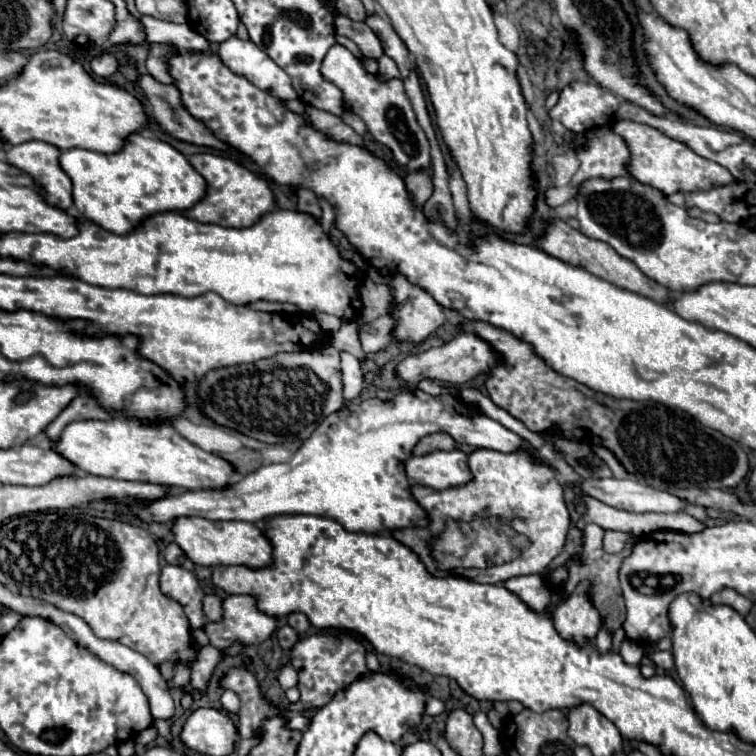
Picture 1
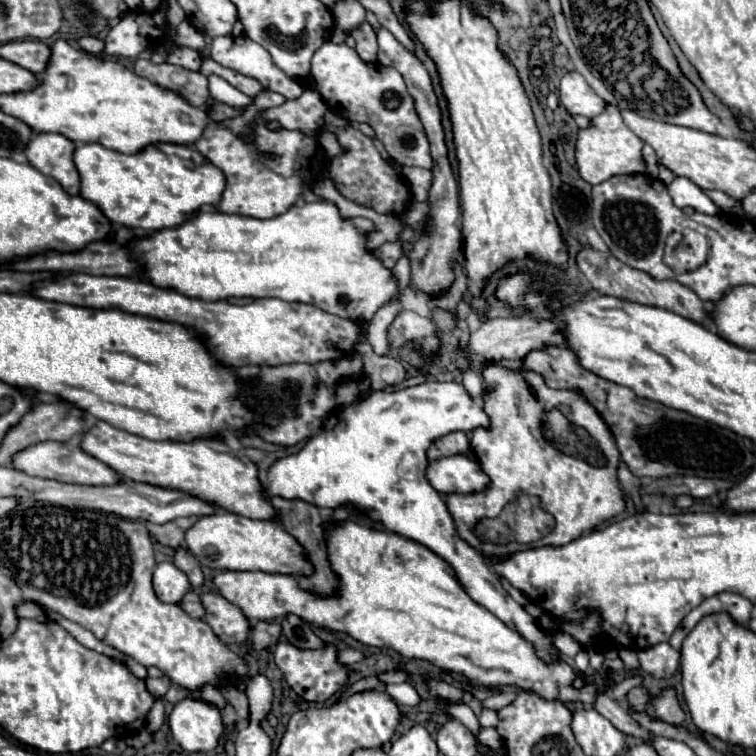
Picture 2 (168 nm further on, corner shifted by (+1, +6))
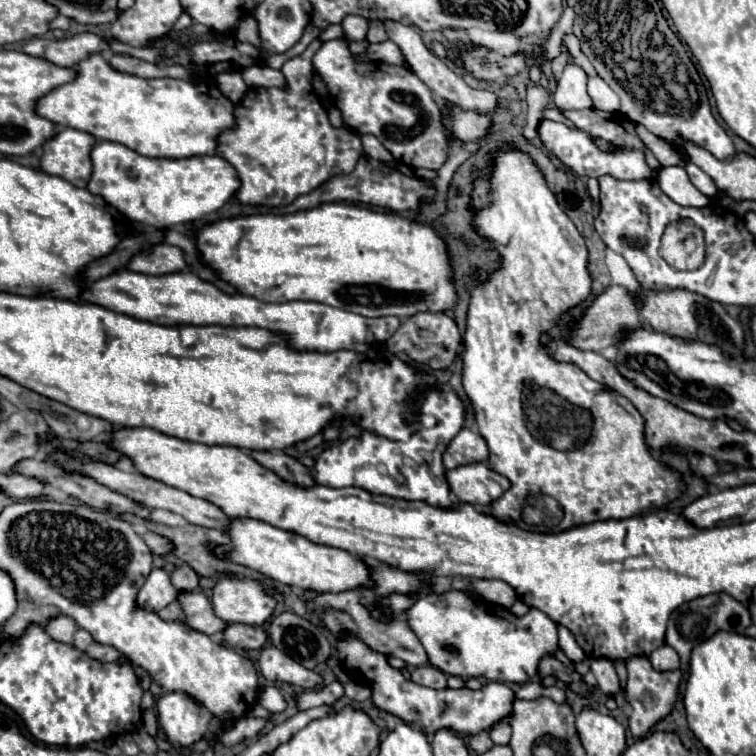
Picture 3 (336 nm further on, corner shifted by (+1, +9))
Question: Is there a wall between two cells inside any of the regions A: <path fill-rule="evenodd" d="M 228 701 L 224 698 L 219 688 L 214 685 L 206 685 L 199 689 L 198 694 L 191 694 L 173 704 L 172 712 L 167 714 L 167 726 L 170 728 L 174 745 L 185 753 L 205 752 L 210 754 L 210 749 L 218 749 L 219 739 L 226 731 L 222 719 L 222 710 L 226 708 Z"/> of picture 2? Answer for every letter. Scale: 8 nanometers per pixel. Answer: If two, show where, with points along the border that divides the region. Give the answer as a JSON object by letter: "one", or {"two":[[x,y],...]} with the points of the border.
{"A":{"two":[[197,694],[199,698],[210,702],[220,711]]}}

